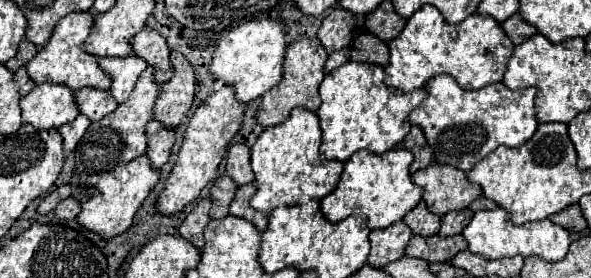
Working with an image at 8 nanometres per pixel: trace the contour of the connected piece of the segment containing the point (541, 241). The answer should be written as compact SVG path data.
M496 207L492 211L476 211L468 227L462 231L464 239L468 241L468 249L472 253L482 255L484 259L504 259L514 255L538 255L546 261L562 261L570 247L570 233L564 227L558 227L550 219L514 225L512 215L506 209Z

